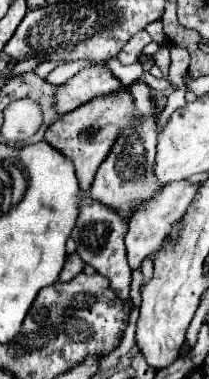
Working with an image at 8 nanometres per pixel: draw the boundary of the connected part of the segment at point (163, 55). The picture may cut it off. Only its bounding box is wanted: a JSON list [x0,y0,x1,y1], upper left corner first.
[155,43,171,77]

